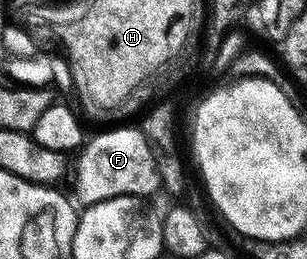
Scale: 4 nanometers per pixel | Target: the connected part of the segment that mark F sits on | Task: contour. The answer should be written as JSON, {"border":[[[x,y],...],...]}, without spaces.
{"border":[[[118,125],[115,127],[110,127],[107,129],[110,129],[108,131],[104,131],[92,138],[92,136],[87,140],[87,143],[81,148],[81,151],[79,152],[79,159],[78,159],[78,165],[74,167],[74,173],[76,169],[76,195],[78,197],[77,202],[79,204],[82,204],[83,206],[90,206],[94,205],[100,201],[105,201],[108,198],[114,198],[114,197],[123,197],[123,196],[143,196],[148,197],[149,194],[154,192],[156,189],[159,190],[160,184],[160,171],[157,167],[157,159],[156,155],[152,149],[152,145],[149,143],[149,141],[146,139],[144,132],[141,128],[136,127],[136,129],[132,127],[124,127],[128,125]]]}

